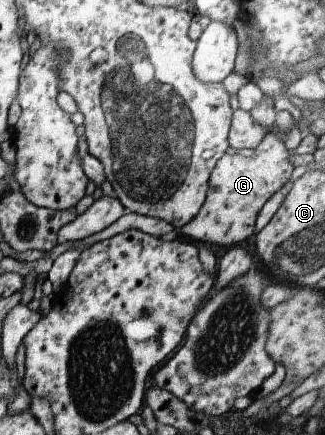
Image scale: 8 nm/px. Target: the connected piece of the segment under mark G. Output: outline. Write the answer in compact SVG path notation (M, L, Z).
M269 132L255 147L254 155L224 154L209 177L204 205L181 231L196 241L223 245L225 249L239 245L254 233L258 212L270 196L290 180L294 165L289 161L288 150L276 135Z

